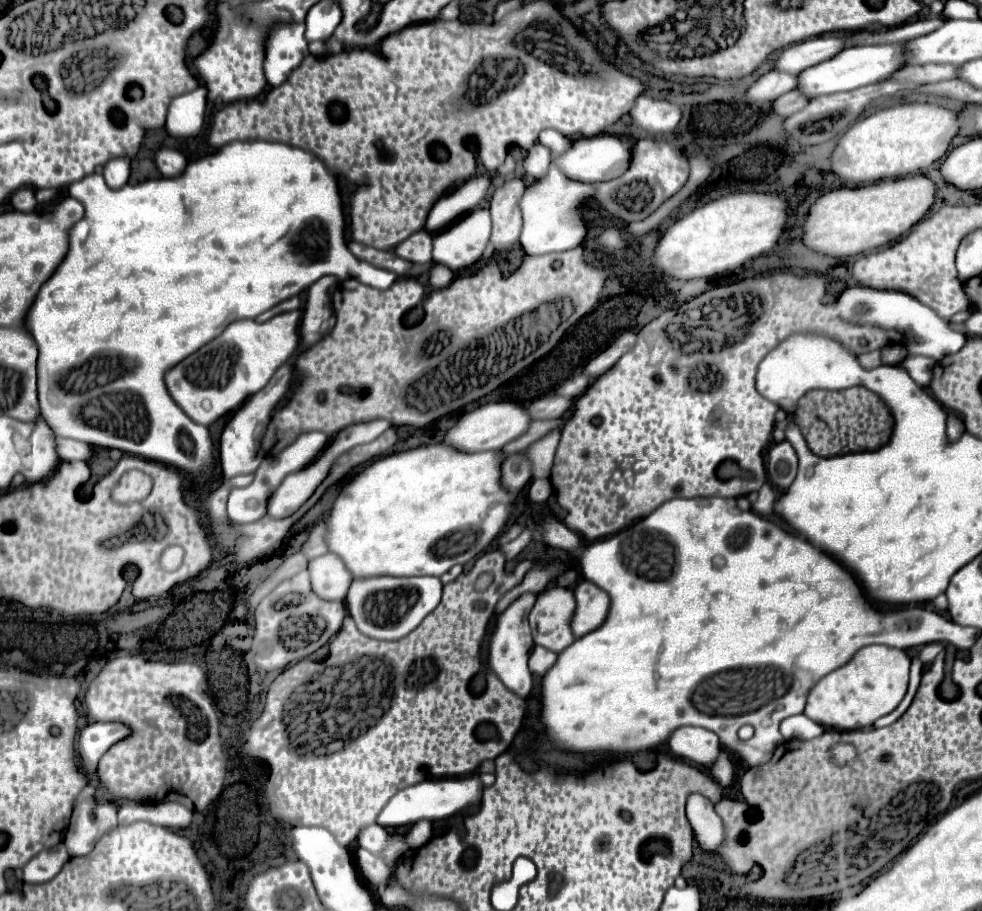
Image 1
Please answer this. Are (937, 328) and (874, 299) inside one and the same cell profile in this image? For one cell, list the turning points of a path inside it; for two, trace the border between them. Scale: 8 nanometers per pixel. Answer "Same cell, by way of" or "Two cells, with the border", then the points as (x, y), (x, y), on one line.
Same cell, by way of (906, 314)

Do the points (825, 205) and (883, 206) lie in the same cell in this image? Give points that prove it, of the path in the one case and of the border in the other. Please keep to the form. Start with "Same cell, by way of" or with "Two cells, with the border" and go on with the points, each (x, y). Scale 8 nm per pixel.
Same cell, by way of (856, 203)

